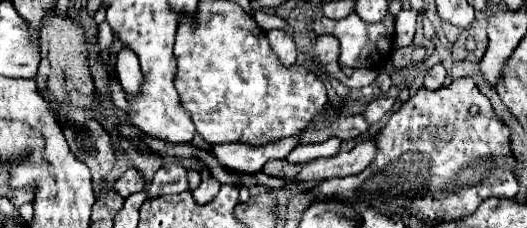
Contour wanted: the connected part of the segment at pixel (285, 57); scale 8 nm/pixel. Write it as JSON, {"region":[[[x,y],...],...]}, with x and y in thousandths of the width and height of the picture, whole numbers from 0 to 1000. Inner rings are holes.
{"region":[[[514,132],[507,140],[507,167],[514,184],[514,211],[518,228],[529,246],[529,263],[541,281],[541,289],[552,289],[564,254],[564,211],[560,211],[560,175],[548,140],[541,132]]]}

